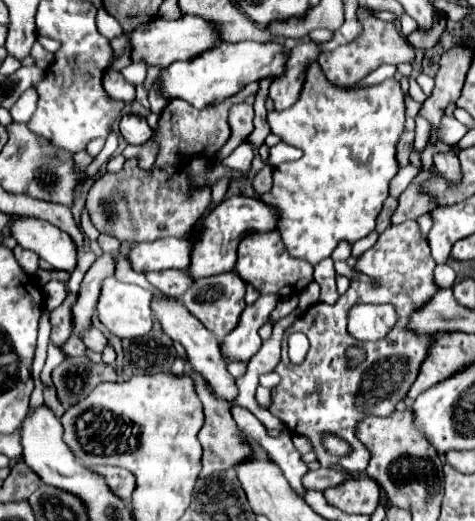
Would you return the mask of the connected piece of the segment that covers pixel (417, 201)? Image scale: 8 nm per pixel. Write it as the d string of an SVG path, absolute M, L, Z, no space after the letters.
M420 172L412 180L402 196L398 198L398 208L392 214L392 224L402 224L406 220L414 220L414 218L430 212L432 208L436 208L432 198L420 192L421 184L430 177L430 172Z

